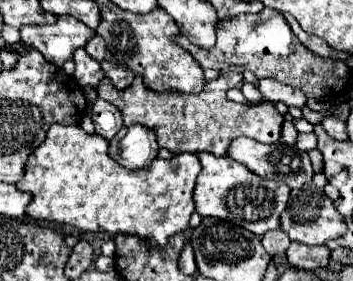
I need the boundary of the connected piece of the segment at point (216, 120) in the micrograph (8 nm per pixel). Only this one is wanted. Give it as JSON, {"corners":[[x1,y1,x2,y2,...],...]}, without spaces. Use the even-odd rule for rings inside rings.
{"corners":[[224,71,218,79,208,81,204,91,198,95,158,95,142,83,142,79,134,79,128,91,118,91,108,79,98,85,98,97,116,105,124,117,124,125,140,123,150,127,156,133,158,145,166,147,172,153,212,153,216,157,228,157,228,147,236,137,252,137,260,143,280,143,284,117,276,111,272,103,260,101,252,107,234,103,226,97,226,91,242,83,242,75,238,71]]}

